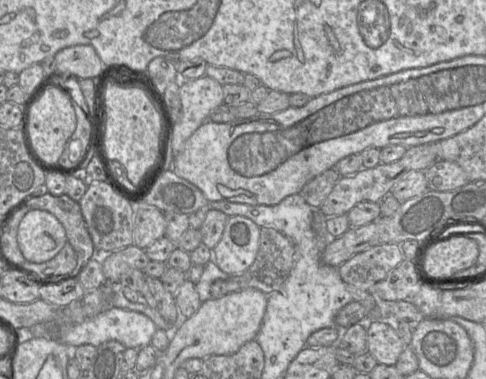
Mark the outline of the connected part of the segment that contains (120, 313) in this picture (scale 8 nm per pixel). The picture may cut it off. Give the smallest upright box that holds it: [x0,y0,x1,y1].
[57,306,156,349]

